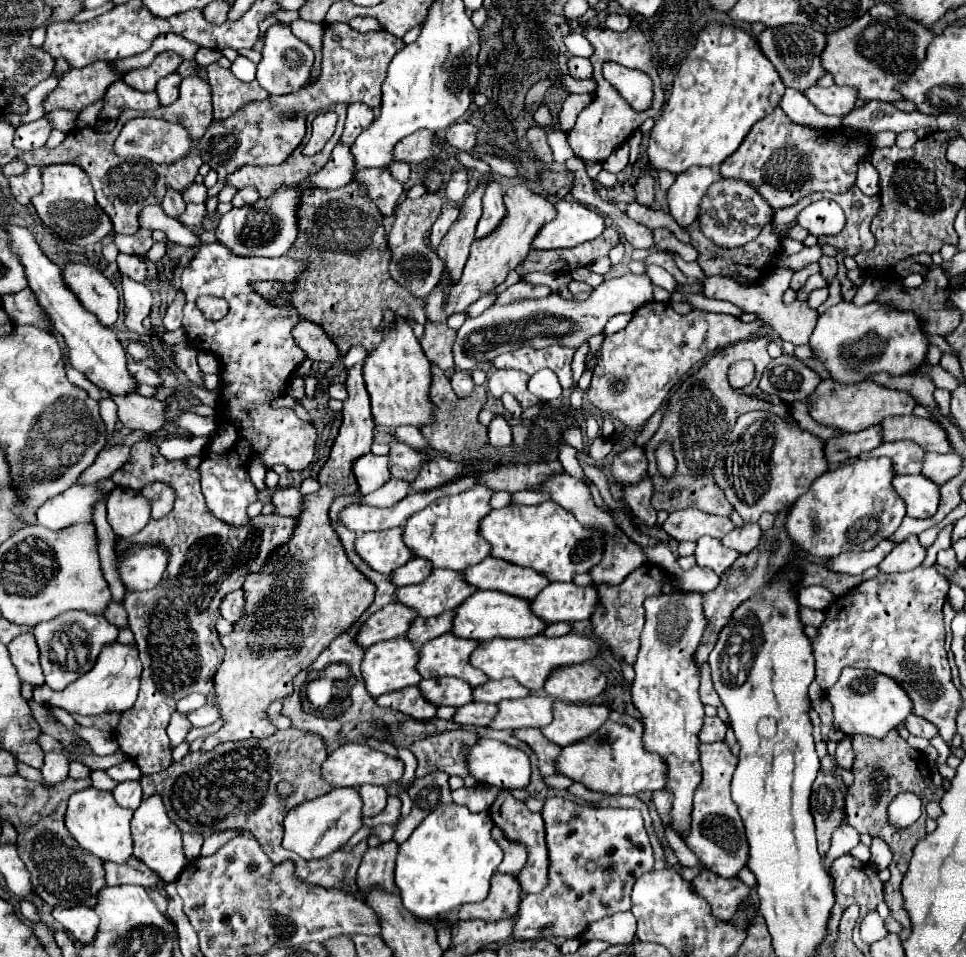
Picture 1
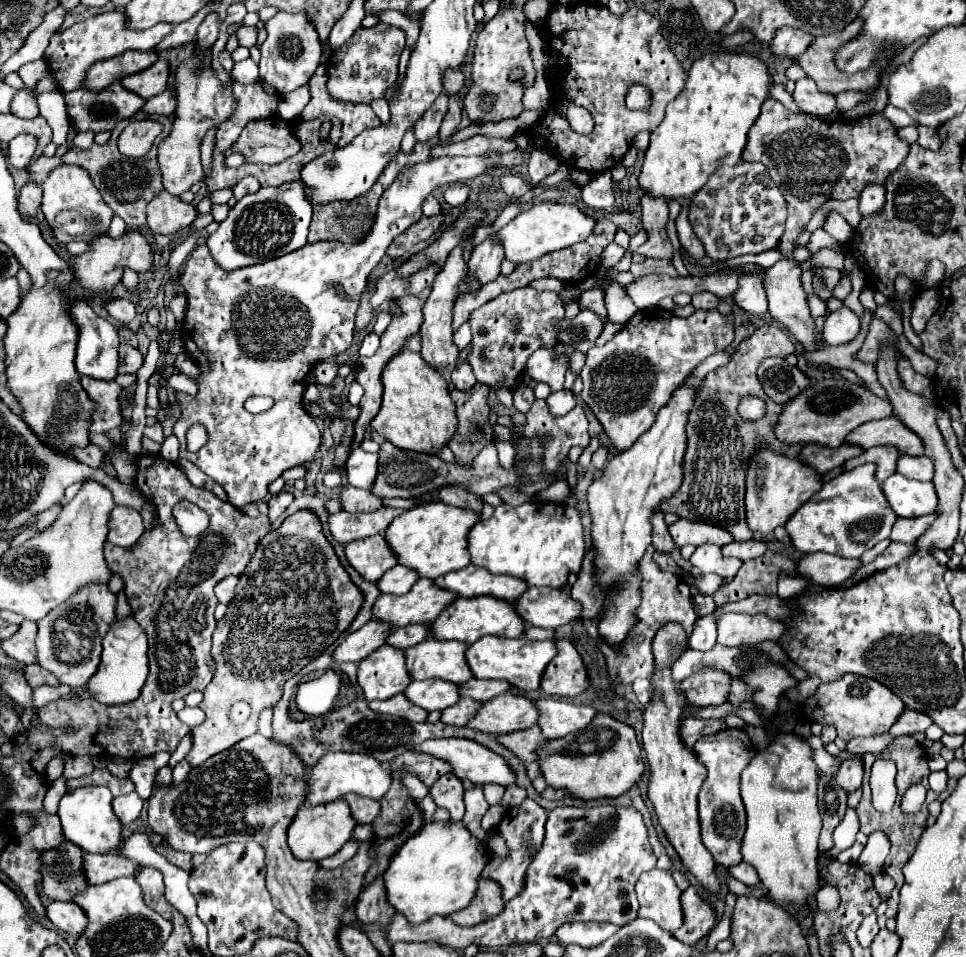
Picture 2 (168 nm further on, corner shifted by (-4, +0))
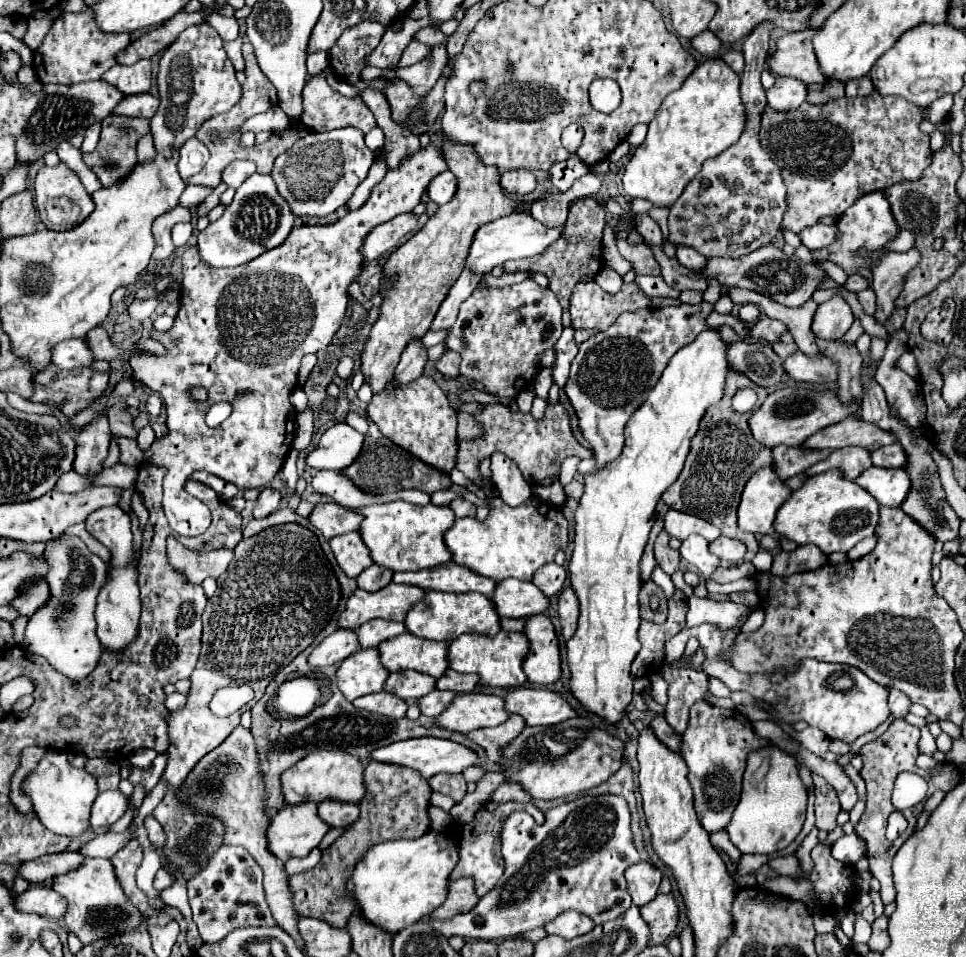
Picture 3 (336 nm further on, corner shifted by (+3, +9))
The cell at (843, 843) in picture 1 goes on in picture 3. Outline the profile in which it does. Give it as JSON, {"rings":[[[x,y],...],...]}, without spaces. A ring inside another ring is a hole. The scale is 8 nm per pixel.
{"rings":[[[893,687],[889,689],[889,709],[895,715],[895,719],[903,719],[907,715],[909,705],[911,705],[911,701],[909,701],[909,697],[905,693],[901,693],[901,691],[893,689]]]}

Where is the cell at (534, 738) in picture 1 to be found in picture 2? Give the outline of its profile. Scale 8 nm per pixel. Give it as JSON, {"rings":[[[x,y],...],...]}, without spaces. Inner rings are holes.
{"rings":[[[532,726],[528,730],[510,732],[510,734],[500,734],[498,742],[510,748],[524,762],[530,780],[540,776],[540,764],[536,764],[536,748],[540,748],[540,744],[546,744],[548,740],[540,732],[538,726]]]}

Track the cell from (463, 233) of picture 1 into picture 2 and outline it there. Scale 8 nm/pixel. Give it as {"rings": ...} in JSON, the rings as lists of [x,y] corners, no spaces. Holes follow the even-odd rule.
{"rings":[[[466,238],[448,254],[444,268],[434,278],[432,292],[424,304],[424,322],[420,328],[420,334],[422,334],[422,352],[420,354],[436,370],[446,368],[446,366],[454,366],[458,362],[458,354],[460,354],[460,350],[456,348],[456,344],[452,340],[452,336],[454,336],[452,312],[454,312],[454,304],[458,298],[458,286],[464,282],[466,270],[468,270],[466,260],[464,260],[464,246],[466,246]]]}

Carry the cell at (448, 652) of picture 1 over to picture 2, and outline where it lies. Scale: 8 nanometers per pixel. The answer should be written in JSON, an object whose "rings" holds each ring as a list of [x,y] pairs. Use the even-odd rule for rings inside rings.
{"rings":[[[424,640],[424,644],[416,644],[406,650],[408,674],[412,680],[442,678],[452,682],[458,678],[472,678],[472,670],[464,656],[466,650],[468,644],[456,640]]]}

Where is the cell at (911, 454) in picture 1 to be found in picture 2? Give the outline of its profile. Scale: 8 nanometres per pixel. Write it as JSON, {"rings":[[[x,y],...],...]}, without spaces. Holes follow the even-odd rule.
{"rings":[[[874,446],[874,448],[868,448],[864,454],[848,460],[844,464],[844,468],[856,468],[856,466],[862,466],[866,462],[874,462],[878,464],[878,470],[876,470],[876,478],[880,482],[884,482],[888,476],[896,474],[896,460],[900,458],[900,450],[898,448],[892,448],[892,446]]]}

